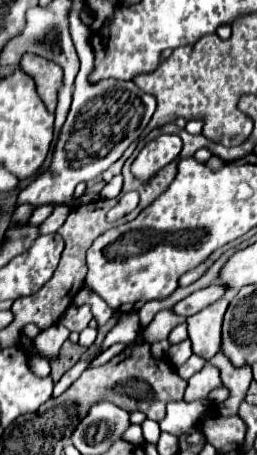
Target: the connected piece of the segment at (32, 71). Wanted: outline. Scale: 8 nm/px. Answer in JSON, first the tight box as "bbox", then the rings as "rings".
{"bbox":[22,56,62,112],"rings":[[[24,56],[22,70],[34,80],[36,92],[46,104],[46,110],[54,112],[56,98],[58,98],[56,92],[62,86],[62,70],[58,68],[58,64],[50,60],[42,60],[38,56]]]}

